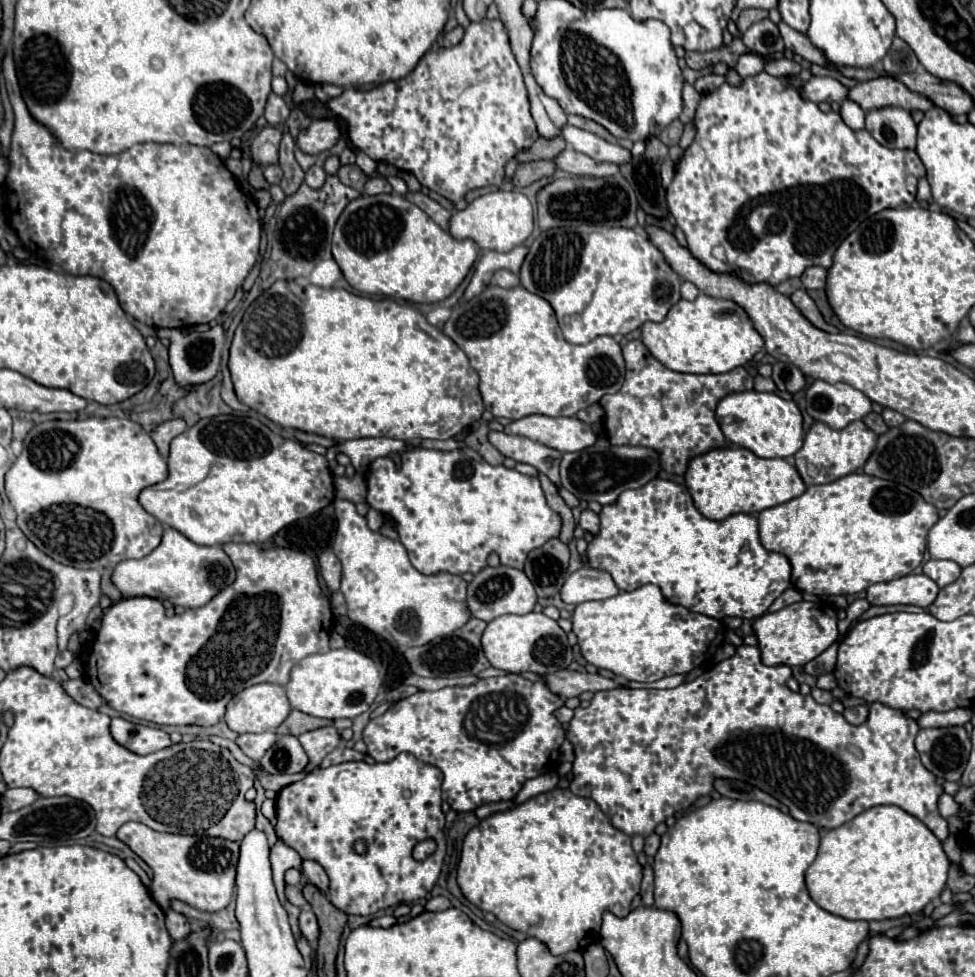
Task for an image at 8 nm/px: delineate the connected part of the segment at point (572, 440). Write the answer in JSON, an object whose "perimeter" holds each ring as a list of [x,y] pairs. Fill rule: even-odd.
{"perimeter":[[[529,415],[513,421],[505,427],[507,435],[523,435],[561,453],[583,451],[597,443],[597,435],[591,425],[579,421],[577,417],[545,417]]]}

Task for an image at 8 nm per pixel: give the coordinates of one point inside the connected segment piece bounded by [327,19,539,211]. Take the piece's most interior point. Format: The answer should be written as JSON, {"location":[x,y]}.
{"location":[462,113]}

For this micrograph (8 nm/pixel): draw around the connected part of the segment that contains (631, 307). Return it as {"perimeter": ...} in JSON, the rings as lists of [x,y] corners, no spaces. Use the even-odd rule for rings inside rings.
{"perimeter":[[[559,227],[541,233],[531,245],[521,267],[521,285],[547,299],[557,313],[563,337],[569,343],[589,343],[601,335],[627,335],[647,321],[663,321],[667,311],[681,299],[681,279],[665,261],[663,253],[641,233],[625,227]]]}

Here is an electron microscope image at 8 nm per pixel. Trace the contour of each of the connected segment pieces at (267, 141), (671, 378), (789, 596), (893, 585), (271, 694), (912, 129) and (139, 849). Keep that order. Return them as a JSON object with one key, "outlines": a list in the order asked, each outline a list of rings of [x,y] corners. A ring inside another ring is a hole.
{"outlines":[[[[277,127],[261,129],[251,141],[253,161],[263,167],[277,163],[279,161],[279,143],[281,143],[281,129],[277,129]]],[[[641,339],[629,341],[623,347],[623,357],[627,361],[627,375],[625,375],[625,383],[623,383],[621,391],[617,395],[605,395],[599,401],[601,407],[605,409],[605,427],[607,427],[609,441],[613,445],[643,445],[643,447],[657,449],[663,459],[663,469],[673,475],[685,475],[691,459],[729,445],[723,437],[719,423],[715,421],[715,409],[725,395],[753,389],[753,379],[749,377],[749,373],[743,367],[737,367],[723,375],[677,373],[677,371],[667,369],[661,361],[657,361],[651,355],[651,351],[643,345]]],[[[789,587],[779,599],[775,599],[775,603],[769,607],[769,611],[779,611],[779,609],[791,605],[791,603],[799,603],[801,599],[803,599],[803,595],[795,587]]],[[[911,573],[889,583],[875,583],[867,589],[871,605],[917,605],[927,609],[937,599],[939,587],[923,573]]],[[[259,683],[237,693],[225,713],[225,723],[235,733],[263,733],[277,729],[287,715],[291,705],[283,687],[273,683]]],[[[885,107],[869,111],[865,117],[867,131],[887,149],[915,149],[917,125],[909,111]]],[[[125,823],[123,827],[119,827],[117,837],[151,867],[153,871],[151,889],[155,901],[161,907],[167,907],[171,899],[181,899],[187,905],[201,911],[221,911],[229,905],[235,887],[239,843],[213,837],[159,833],[143,823]]]]}

